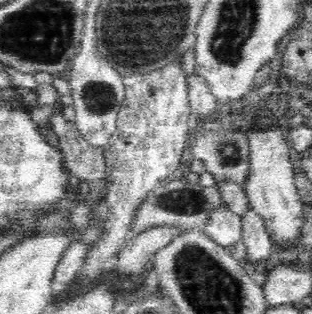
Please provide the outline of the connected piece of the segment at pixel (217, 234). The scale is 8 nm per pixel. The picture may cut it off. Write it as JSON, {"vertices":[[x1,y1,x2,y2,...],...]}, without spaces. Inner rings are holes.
{"vertices":[[226,204,217,206,202,230,213,242,229,249,242,240,242,218,231,212]]}

